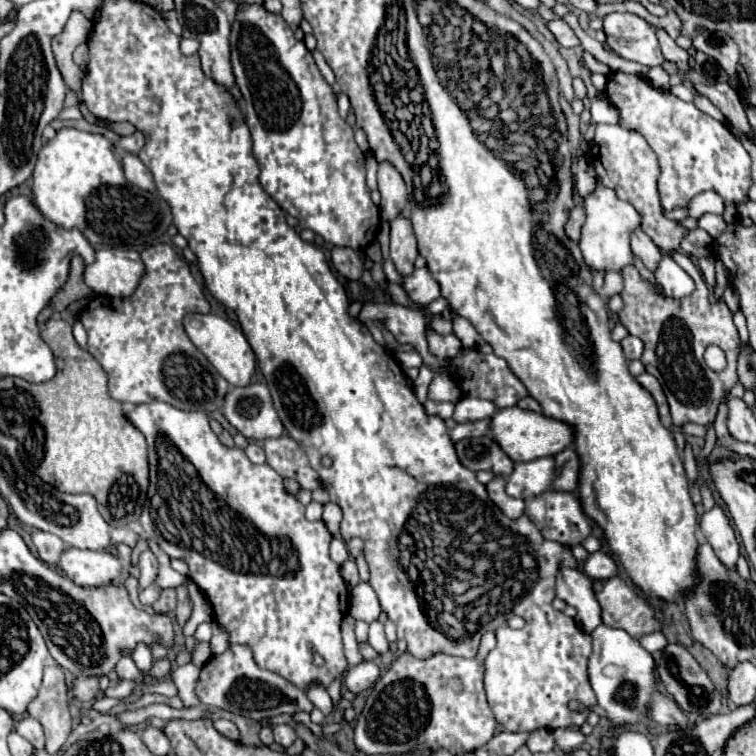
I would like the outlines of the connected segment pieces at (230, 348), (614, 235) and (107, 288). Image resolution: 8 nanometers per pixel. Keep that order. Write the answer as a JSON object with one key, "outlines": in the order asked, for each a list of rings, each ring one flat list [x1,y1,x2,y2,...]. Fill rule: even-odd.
{"outlines":[[[199,313,187,315,183,325,185,325,189,339,209,359,209,363,219,371,221,377,225,377,235,387,245,387,251,383,251,377,255,375,257,359,255,359,255,353,247,341,247,337,243,335,243,331,237,325,229,323,227,317,219,317,213,313,209,313,209,315,199,315]],[[599,183,583,199,583,207,585,207,585,225,581,229,579,247,581,247,585,263,595,271,601,271,601,269,621,271,625,265,633,263,633,253,629,247,629,235,633,229,637,229,641,225,641,217,633,209,633,205,629,205,627,201,621,201,613,193,613,189]],[[100,247,95,263,85,267,83,279,99,295,129,297,143,277,143,261,139,253,126,247]]]}

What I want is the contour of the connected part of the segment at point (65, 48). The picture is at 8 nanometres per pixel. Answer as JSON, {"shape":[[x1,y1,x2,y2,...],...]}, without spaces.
{"shape":[[71,13,65,29,57,37,53,37,53,53,57,67,63,75,63,81,73,91,81,91,81,79,85,75,83,69,75,65,73,51,77,49,77,45,87,41,91,27,93,23,83,13]]}

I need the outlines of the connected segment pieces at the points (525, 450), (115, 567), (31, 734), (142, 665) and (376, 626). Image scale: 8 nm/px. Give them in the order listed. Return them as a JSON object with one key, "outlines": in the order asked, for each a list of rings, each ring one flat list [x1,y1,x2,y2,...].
{"outlines":[[[519,407,499,409,489,423,489,435,497,441,497,445,509,455,511,461,533,461,539,457,557,455,559,451,567,449,573,441,571,427,567,423,561,423,557,419,545,417,541,413,523,411]],[[67,549,61,555,59,567,81,587,101,587,123,577,123,563,107,551]],[[25,715,19,723,17,723,17,733,23,735,35,749,43,749,45,747,45,733,41,729,41,723,35,721,33,717]],[[139,643,139,645,135,647,135,651,133,651,131,657,133,657,133,661,137,663,137,667,139,667,143,673,149,673,153,657,151,657,151,651,149,651,149,647,147,647,145,643]],[[373,621,373,623,369,625,369,643,371,643,371,647,373,647,377,653,381,653,381,655,389,651,389,643,387,643,385,633,383,633,383,623]]]}

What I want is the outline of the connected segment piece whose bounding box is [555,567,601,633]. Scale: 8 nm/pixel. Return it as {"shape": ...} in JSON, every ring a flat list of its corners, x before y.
{"shape":[[563,567,557,573,557,597,577,609,577,623,585,633,601,625,601,611,595,599,593,581,575,567]]}

